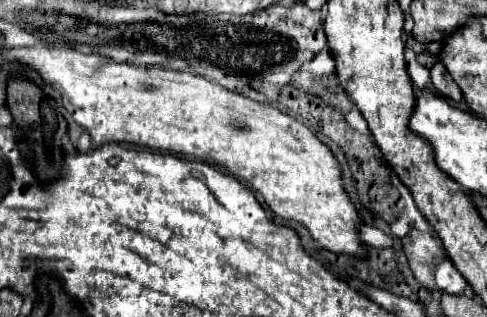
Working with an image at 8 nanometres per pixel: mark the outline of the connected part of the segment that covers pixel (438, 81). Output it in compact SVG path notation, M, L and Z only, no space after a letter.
M436 63L432 69L430 69L430 79L432 79L432 85L436 87L436 91L446 97L448 101L454 101L454 103L460 103L462 101L462 93L460 93L460 87L454 83L454 79L450 77L450 73L444 69L442 63Z

